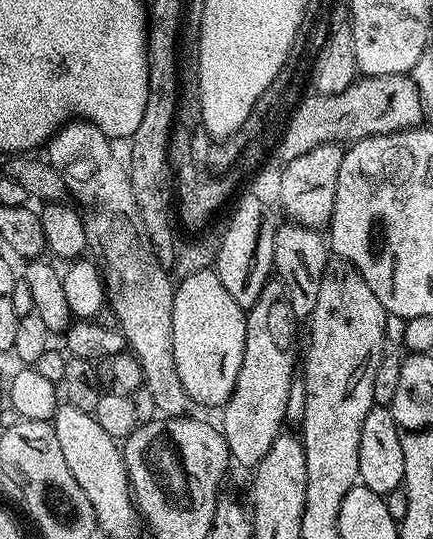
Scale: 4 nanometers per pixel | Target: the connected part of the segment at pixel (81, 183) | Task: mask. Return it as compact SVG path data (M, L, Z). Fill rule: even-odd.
M69 121L48 140L46 144L46 158L52 167L60 176L64 182L67 194L69 196L73 195L77 199L75 202L79 204L81 208L89 207L89 211L86 211L84 215L84 228L88 234L89 240L93 244L97 243L100 246L100 255L104 258L104 263L102 262L102 274L104 277L104 286L106 288L106 303L107 306L111 307L114 313L119 319L119 331L124 335L124 342L130 348L133 355L136 356L138 362L141 363L142 373L144 374L143 386L148 389L148 395L152 398L152 403L157 407L159 414L164 417L180 417L185 414L184 411L187 407L190 407L190 400L186 389L182 389L182 381L178 377L178 369L174 365L174 321L172 320L172 297L174 294L174 279L171 279L168 274L170 274L169 268L164 267L158 261L158 257L154 253L154 245L150 245L150 237L146 237L146 229L142 225L142 217L138 213L138 205L134 201L134 193L132 192L132 182L128 176L127 166L116 156L116 151L114 148L113 140L109 139L107 135L102 133L102 129L98 129L94 124L87 121Z

